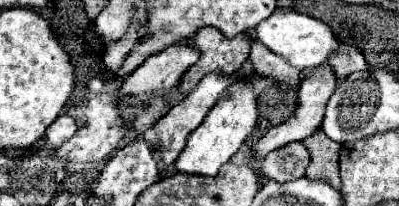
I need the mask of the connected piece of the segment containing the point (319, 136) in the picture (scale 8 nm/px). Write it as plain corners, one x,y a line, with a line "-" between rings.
317,129
311,137
303,141
307,145
307,151
311,153
311,165
307,167
307,175
315,179
323,179
335,189
341,189
341,177
339,177
339,151
341,145
331,141
323,129

